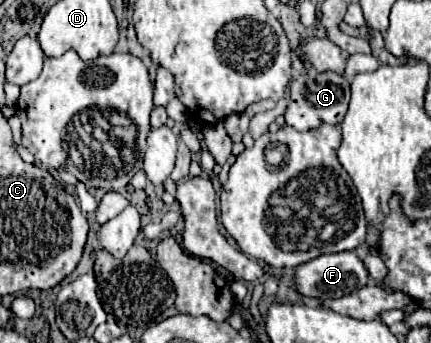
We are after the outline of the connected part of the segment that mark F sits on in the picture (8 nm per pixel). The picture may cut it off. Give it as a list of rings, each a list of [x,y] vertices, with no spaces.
[[[343,251],[337,255],[321,255],[317,259],[311,259],[309,263],[303,263],[295,271],[295,287],[301,295],[305,297],[315,297],[315,299],[337,299],[343,295],[349,295],[353,291],[359,291],[367,283],[367,269],[363,261],[359,261],[357,253],[353,251]]]

